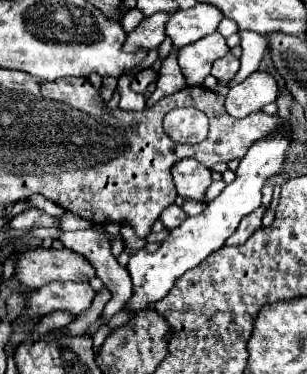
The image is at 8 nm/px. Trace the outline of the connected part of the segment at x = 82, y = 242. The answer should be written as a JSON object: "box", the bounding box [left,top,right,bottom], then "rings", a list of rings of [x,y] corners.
{"box":[59,228,133,352],"rings":[[[89,228],[89,230],[77,230],[77,232],[63,232],[59,240],[65,244],[65,248],[77,250],[79,254],[83,254],[83,256],[95,266],[97,276],[103,280],[105,288],[111,292],[111,300],[105,304],[105,308],[103,308],[103,312],[101,312],[101,318],[103,318],[103,320],[101,320],[101,326],[99,326],[97,332],[93,334],[93,351],[97,352],[97,348],[101,346],[101,342],[103,342],[103,340],[107,338],[107,334],[109,334],[109,320],[111,320],[111,316],[113,316],[115,312],[119,312],[119,310],[131,300],[131,296],[133,296],[133,282],[131,282],[131,278],[129,278],[127,268],[119,266],[117,258],[111,254],[111,246],[109,246],[109,240],[105,238],[105,234],[97,234],[97,232],[93,232],[93,230]]]}

